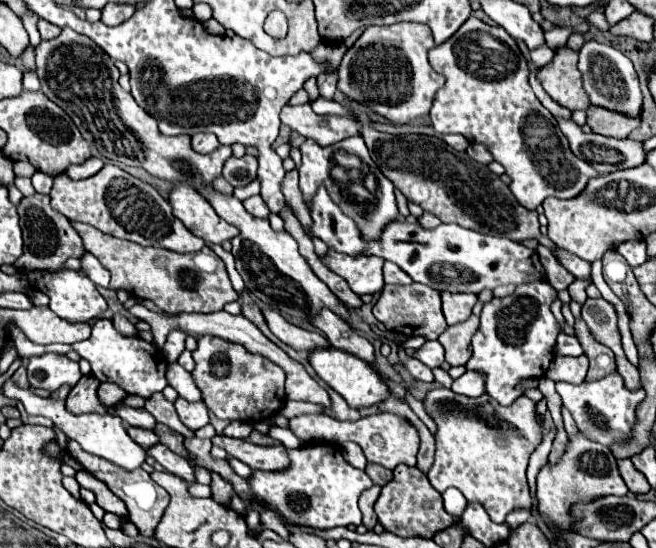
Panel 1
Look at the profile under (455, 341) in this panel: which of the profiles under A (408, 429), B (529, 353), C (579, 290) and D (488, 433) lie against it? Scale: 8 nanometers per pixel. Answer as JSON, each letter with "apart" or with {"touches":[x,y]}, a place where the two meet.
{"A":"apart","B":{"touches":[471,343]},"C":"apart","D":"apart"}

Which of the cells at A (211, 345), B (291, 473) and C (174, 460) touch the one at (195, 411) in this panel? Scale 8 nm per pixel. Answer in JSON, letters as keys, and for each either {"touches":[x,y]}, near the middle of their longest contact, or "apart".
{"A":{"touches":[205,404]},"B":"apart","C":"apart"}

